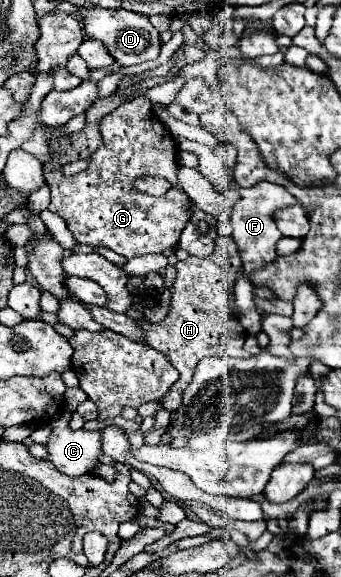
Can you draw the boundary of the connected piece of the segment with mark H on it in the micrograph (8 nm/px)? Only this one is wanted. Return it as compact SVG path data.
M217 237L215 239L215 251L209 257L189 257L185 261L177 261L177 277L175 285L171 289L171 301L169 301L169 313L161 323L144 322L139 325L143 327L143 335L151 347L165 353L171 365L179 371L179 379L173 383L169 393L163 397L163 405L167 411L175 411L181 401L183 389L191 383L193 371L197 363L206 357L227 357L228 359L247 359L249 355L244 350L244 345L238 347L238 341L226 341L225 347L217 347L229 331L235 331L235 323L227 323L229 319L217 319L219 309L227 309L225 291L229 291L235 285L237 273L241 269L237 245L233 237Z

